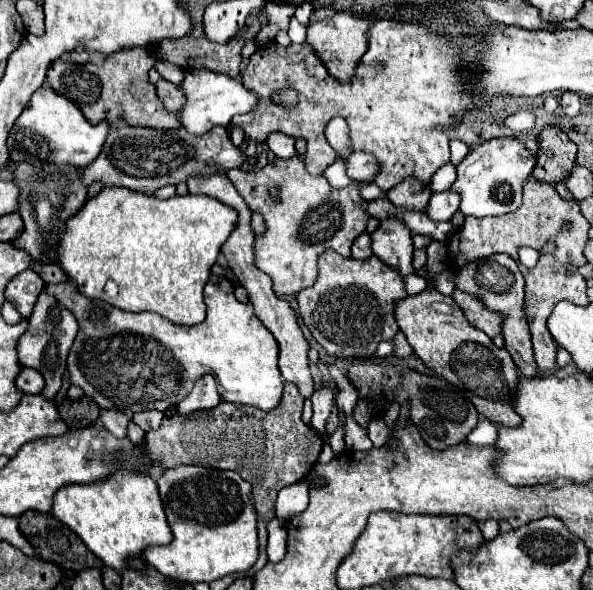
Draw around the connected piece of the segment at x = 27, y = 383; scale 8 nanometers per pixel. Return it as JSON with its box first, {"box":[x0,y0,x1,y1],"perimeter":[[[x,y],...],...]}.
{"box":[17,369,45,395],"perimeter":[[[23,369],[23,373],[17,377],[17,387],[27,393],[27,395],[33,395],[33,393],[41,393],[45,381],[43,381],[43,375],[37,371],[37,369]]]}

